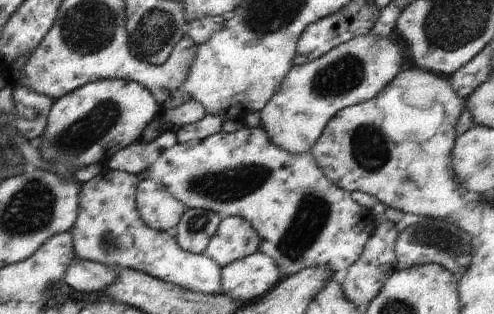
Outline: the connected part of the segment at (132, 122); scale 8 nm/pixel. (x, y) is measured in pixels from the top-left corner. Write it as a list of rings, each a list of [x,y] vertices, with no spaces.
[[[124,79],[97,80],[56,99],[48,112],[44,134],[36,141],[41,157],[49,165],[46,171],[66,180],[77,180],[74,172],[92,164],[104,163],[119,150],[141,140],[144,128],[162,111],[152,93],[139,82]]]

